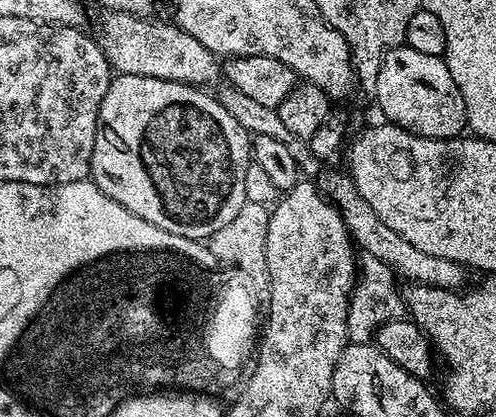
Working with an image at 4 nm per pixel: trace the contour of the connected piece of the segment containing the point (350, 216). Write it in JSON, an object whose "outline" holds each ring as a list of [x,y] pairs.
{"outline":[[[224,86],[224,89],[218,92],[218,99],[220,104],[226,106],[226,110],[230,110],[232,117],[252,136],[278,138],[278,142],[286,142],[294,162],[298,162],[305,177],[312,178],[319,168],[324,168],[320,172],[320,177],[315,177],[314,183],[320,195],[331,200],[335,208],[340,211],[340,216],[348,227],[348,233],[352,237],[355,247],[361,253],[369,252],[376,264],[390,265],[397,277],[404,279],[405,276],[405,281],[414,284],[453,290],[465,287],[465,265],[450,262],[450,258],[434,258],[434,254],[422,254],[422,250],[418,250],[418,246],[410,246],[410,242],[406,242],[406,238],[394,234],[394,230],[390,230],[390,226],[386,226],[386,222],[382,222],[382,218],[378,218],[378,214],[374,214],[374,210],[370,210],[370,206],[364,201],[362,194],[358,194],[351,175],[347,171],[339,172],[338,169],[332,168],[336,166],[322,167],[321,160],[316,158],[310,150],[308,141],[299,140],[297,136],[290,134],[290,130],[286,130],[286,125],[282,123],[282,118],[278,118],[275,108],[261,106],[258,102],[253,102],[251,98],[246,98],[246,94],[242,94],[242,90],[231,86]]]}

